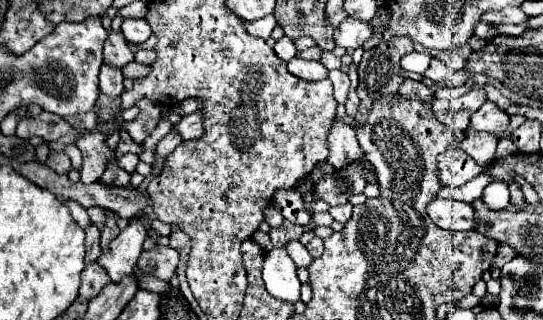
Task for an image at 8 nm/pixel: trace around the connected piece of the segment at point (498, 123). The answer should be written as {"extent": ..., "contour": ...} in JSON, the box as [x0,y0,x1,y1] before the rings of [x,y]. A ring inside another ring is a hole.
{"extent":[470,101,510,139],"contour":[[[486,101],[470,119],[470,127],[474,131],[488,131],[496,135],[498,139],[510,139],[508,127],[510,127],[510,115],[500,109],[496,103]]]}

